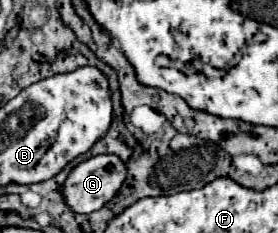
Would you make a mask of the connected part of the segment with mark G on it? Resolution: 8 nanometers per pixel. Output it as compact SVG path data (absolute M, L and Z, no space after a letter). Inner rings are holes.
M113 154L93 156L89 160L79 162L71 170L67 180L63 182L61 194L73 212L95 212L117 194L117 190L121 188L123 180L125 180L125 172L127 172L125 164L119 160L119 156L113 156Z

